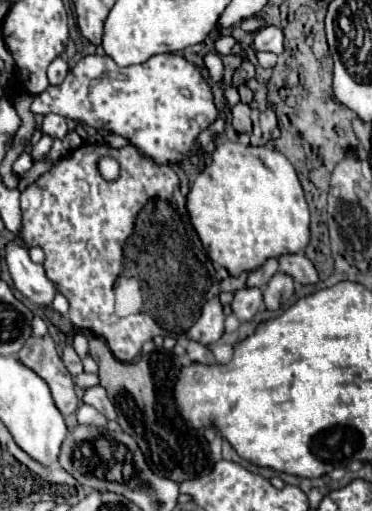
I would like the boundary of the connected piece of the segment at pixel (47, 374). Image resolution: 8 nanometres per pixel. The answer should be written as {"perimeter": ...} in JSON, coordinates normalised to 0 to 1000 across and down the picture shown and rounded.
{"perimeter":[[[83,659],[62,683],[51,687],[51,703],[62,714],[83,718],[137,761],[142,785],[153,800],[180,816],[207,804],[207,773],[196,761],[196,738],[175,722],[164,699],[148,687],[142,663],[126,659]]]}

